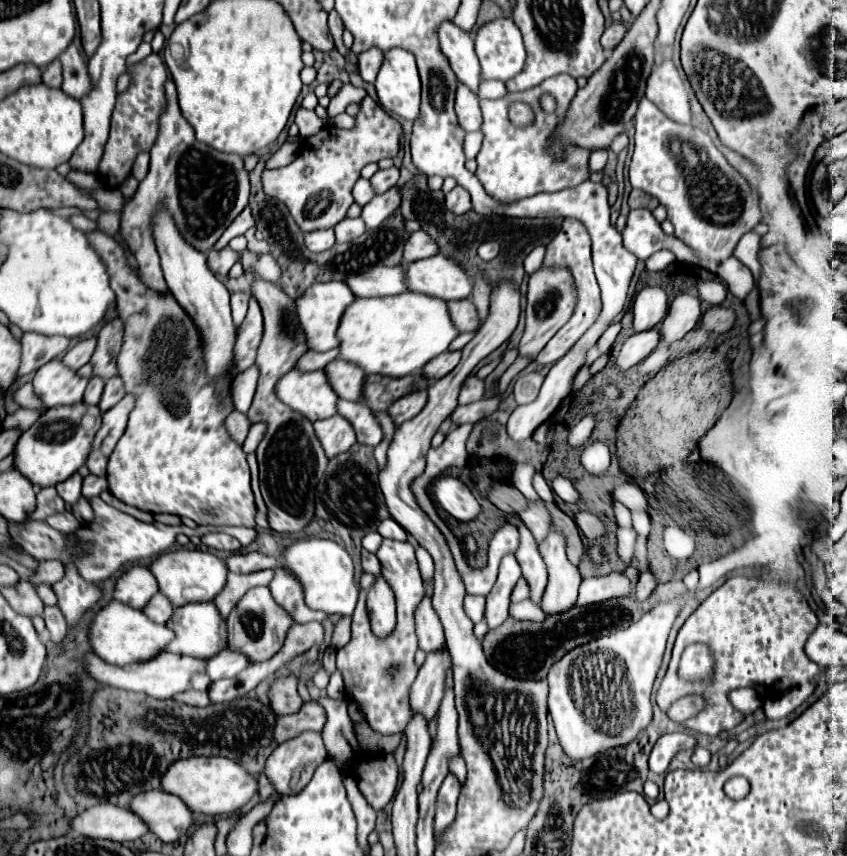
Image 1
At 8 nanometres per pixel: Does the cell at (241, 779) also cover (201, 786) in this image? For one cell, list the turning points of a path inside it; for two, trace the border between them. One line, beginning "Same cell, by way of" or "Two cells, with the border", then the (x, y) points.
Same cell, by way of (221, 786)

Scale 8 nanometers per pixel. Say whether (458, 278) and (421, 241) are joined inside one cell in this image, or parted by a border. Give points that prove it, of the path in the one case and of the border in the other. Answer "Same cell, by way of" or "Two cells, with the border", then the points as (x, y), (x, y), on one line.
Two cells, with the border (407, 266), (410, 266), (412, 263), (415, 262), (420, 262), (422, 259), (428, 259), (428, 257), (434, 257), (434, 255), (439, 254)

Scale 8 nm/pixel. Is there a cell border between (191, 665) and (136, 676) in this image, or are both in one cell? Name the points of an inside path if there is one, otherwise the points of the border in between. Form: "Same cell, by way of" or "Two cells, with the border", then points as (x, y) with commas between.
Same cell, by way of (163, 674)

